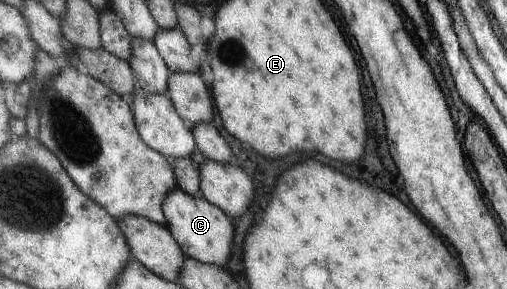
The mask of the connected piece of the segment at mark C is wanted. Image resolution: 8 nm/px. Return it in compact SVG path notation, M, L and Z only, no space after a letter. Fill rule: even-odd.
M174 188L163 201L164 217L166 226L171 230L172 237L180 243L183 253L189 258L205 264L216 264L223 266L230 255L232 249L232 233L234 227L217 205L212 205L202 195L193 196L180 188Z

